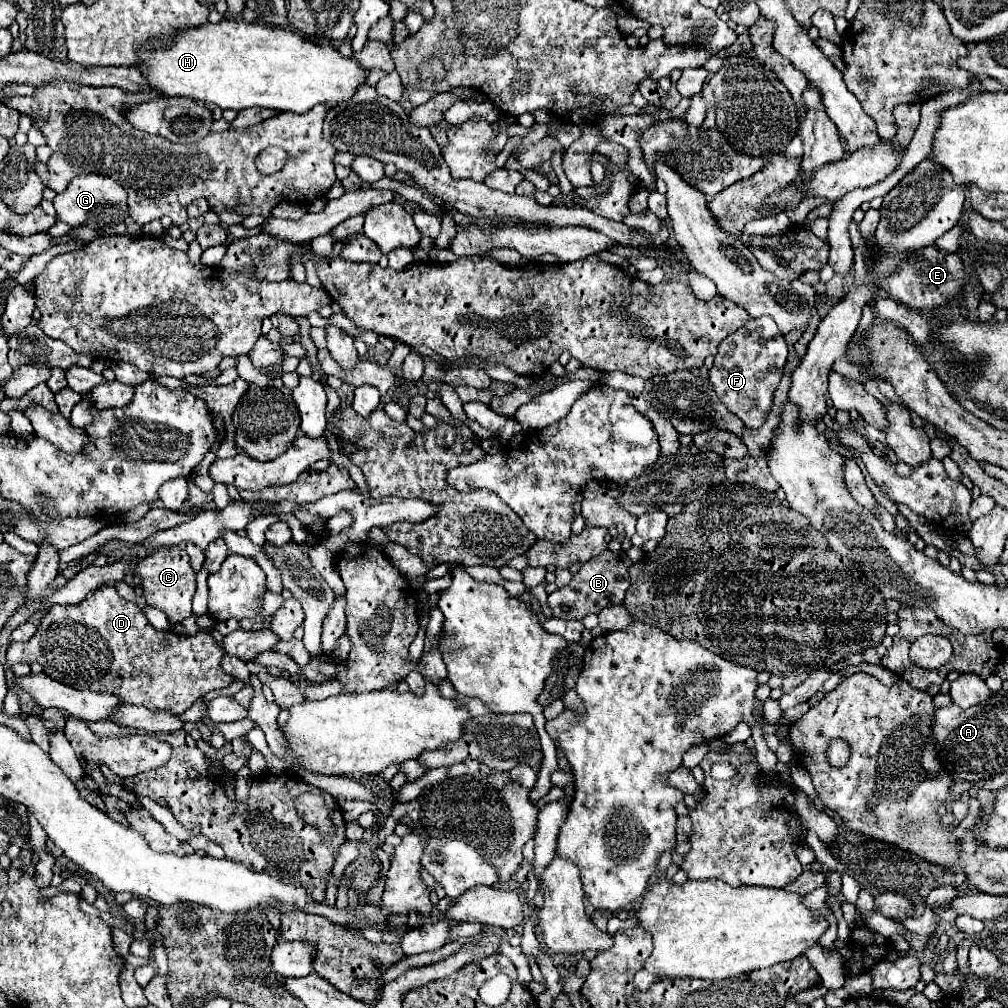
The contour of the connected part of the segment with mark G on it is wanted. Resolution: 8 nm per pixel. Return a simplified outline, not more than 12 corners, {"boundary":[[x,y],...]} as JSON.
{"boundary":[[75,177],[55,195],[71,227],[123,223],[127,193],[111,177]]}

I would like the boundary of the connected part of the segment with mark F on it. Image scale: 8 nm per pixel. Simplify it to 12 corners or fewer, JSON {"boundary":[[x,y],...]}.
{"boundary":[[771,317],[719,345],[717,397],[759,429],[783,375],[787,343]]}

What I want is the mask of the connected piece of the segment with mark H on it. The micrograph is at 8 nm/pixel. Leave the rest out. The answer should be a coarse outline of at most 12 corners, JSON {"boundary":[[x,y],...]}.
{"boundary":[[223,19],[143,47],[169,97],[305,113],[367,69],[331,43]]}

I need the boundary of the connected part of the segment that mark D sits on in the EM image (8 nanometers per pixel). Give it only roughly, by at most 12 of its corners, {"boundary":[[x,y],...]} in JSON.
{"boundary":[[101,585],[7,665],[181,715],[235,681],[209,631],[157,631]]}

